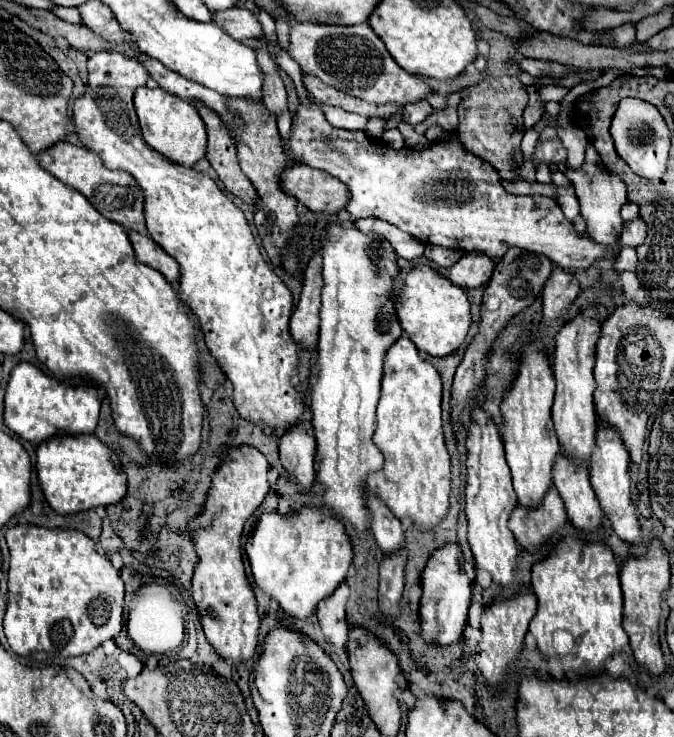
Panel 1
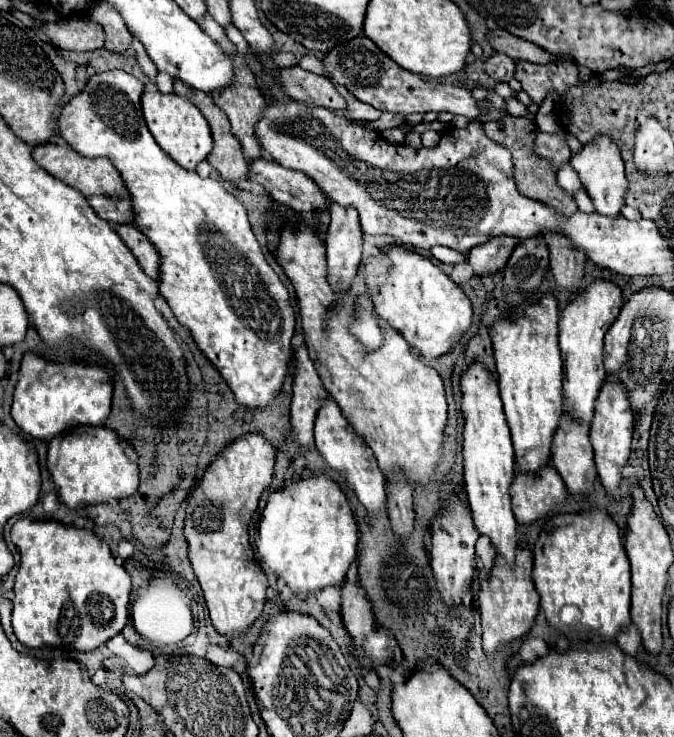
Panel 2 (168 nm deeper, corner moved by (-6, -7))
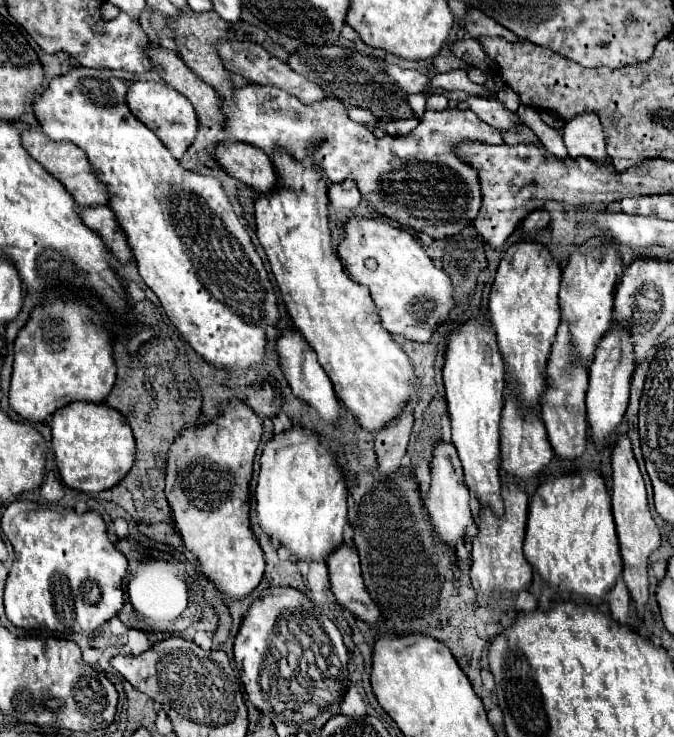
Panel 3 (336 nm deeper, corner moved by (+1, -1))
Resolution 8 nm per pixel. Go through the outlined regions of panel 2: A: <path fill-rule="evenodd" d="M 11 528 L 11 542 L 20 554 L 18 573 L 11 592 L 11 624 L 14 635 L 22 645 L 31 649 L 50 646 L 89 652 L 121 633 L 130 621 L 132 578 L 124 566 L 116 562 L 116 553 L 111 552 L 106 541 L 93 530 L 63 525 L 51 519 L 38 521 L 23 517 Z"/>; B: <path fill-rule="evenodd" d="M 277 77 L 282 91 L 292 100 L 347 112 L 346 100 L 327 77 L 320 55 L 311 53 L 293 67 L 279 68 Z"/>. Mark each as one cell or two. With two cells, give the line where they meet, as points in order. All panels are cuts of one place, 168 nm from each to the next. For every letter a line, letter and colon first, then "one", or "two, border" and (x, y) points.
A: one
B: two, border (297, 65), (312, 72), (326, 76)

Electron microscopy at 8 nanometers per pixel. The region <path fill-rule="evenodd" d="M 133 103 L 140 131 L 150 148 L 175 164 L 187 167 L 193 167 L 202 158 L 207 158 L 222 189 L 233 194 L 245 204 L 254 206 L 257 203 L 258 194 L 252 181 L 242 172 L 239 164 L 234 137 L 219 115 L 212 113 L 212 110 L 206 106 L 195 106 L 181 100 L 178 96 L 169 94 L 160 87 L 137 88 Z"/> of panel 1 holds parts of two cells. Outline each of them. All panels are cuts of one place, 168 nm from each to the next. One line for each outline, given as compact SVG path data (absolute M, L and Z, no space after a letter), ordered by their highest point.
M146 86L136 89L133 103L140 131L150 148L156 150L168 160L175 162L175 164L187 167L193 167L206 156L206 125L204 125L195 105L181 100L174 94L165 92L160 87L151 89Z
M197 105L207 131L207 151L205 158L214 169L216 180L222 189L233 194L245 204L255 205L259 200L252 181L242 172L234 137L219 115L203 105Z

